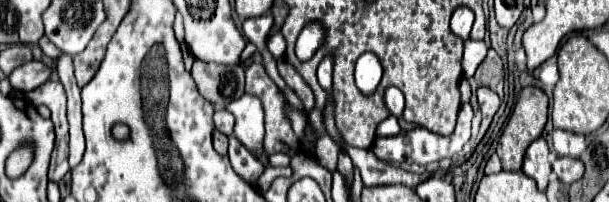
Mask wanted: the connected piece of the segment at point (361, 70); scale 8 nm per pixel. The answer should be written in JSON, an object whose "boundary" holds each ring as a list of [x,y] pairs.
{"boundary":[[[363,54],[357,60],[355,68],[355,82],[359,90],[365,90],[365,94],[371,94],[381,80],[381,64],[375,54]]]}

